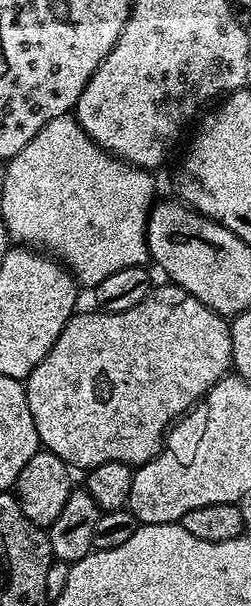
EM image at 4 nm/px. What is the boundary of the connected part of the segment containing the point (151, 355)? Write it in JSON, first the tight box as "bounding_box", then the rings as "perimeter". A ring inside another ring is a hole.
{"bounding_box":[26,281,232,469],"perimeter":[[[171,281],[165,282],[165,284],[165,287],[157,286],[146,298],[138,301],[138,305],[134,305],[134,309],[126,309],[122,313],[91,309],[92,311],[82,312],[83,310],[81,310],[79,313],[73,314],[72,318],[66,321],[62,333],[58,333],[58,341],[54,341],[50,353],[46,353],[46,357],[42,357],[39,365],[28,375],[26,390],[30,417],[34,417],[40,446],[43,450],[54,453],[62,462],[68,464],[69,468],[91,469],[98,465],[106,465],[106,461],[118,461],[129,465],[139,465],[150,461],[164,447],[166,436],[176,420],[187,415],[197,403],[203,400],[204,394],[218,380],[229,374],[232,367],[232,328],[229,320],[216,311],[211,311],[206,305],[202,305],[202,301],[198,301],[198,297],[186,293],[186,289],[177,287]]]}

